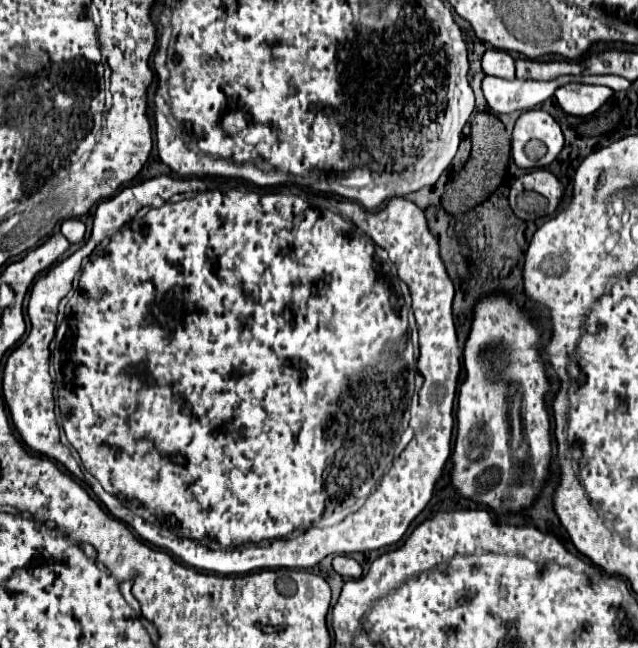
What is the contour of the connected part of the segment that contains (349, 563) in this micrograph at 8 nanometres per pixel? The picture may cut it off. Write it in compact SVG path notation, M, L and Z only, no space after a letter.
M336 555L334 561L332 561L332 567L338 575L342 577L352 577L352 579L358 579L362 575L362 567L348 555Z

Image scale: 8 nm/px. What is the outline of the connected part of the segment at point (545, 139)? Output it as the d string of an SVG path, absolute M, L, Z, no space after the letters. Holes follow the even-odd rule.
M532 109L518 117L518 121L514 125L514 133L512 133L512 157L518 167L524 167L524 169L546 167L558 157L562 147L564 147L562 129L550 113L546 113L542 109ZM530 139L538 139L546 145L544 157L530 159L526 155L524 147Z

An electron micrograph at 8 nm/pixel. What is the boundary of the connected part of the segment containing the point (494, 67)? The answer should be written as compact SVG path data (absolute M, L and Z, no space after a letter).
M488 49L482 57L482 69L486 75L496 75L502 79L514 79L514 59L506 51Z

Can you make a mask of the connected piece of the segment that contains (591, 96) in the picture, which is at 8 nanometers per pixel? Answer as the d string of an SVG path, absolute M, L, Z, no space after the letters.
M570 83L556 91L556 99L560 107L574 117L594 115L612 95L614 91L608 87L582 85L582 83Z

